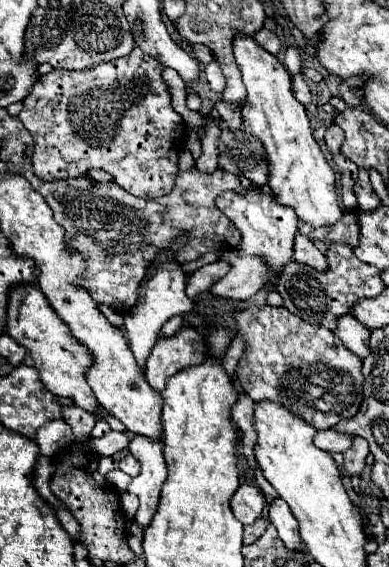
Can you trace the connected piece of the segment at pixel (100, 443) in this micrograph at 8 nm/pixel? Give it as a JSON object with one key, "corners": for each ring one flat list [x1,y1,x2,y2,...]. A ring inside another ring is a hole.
{"corners":[[108,432,102,438,92,438,92,450,100,456,114,456,116,452,128,448,130,436,126,432]]}

